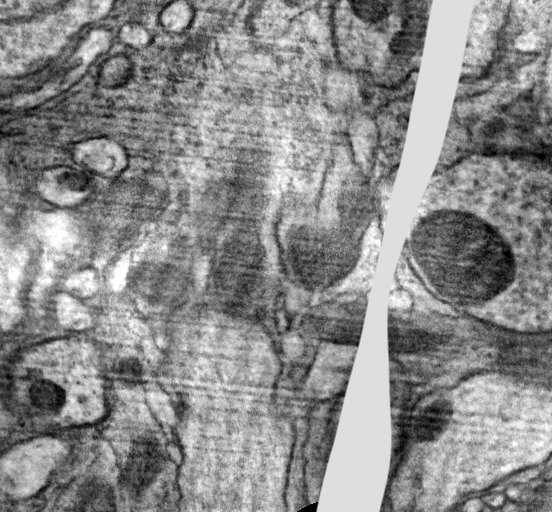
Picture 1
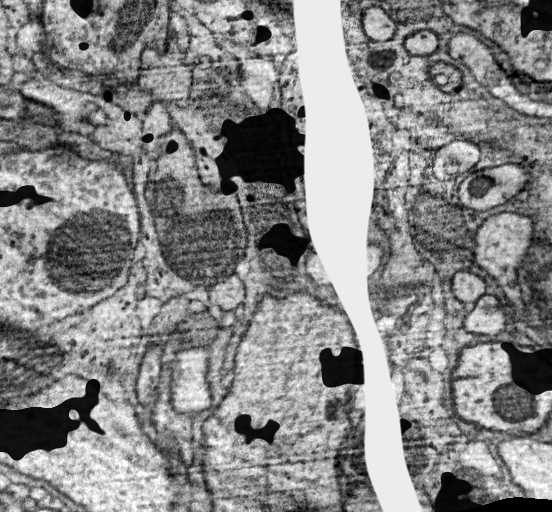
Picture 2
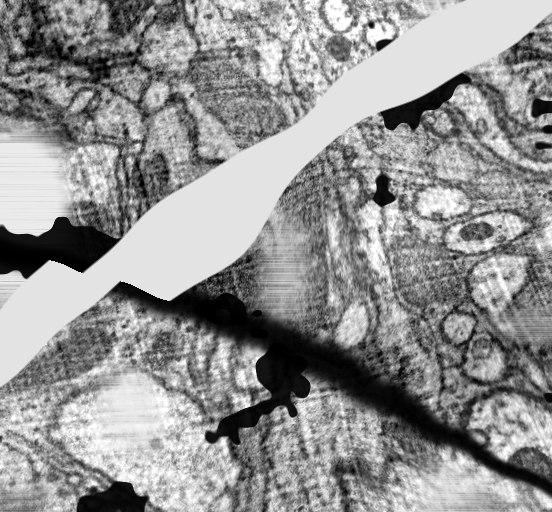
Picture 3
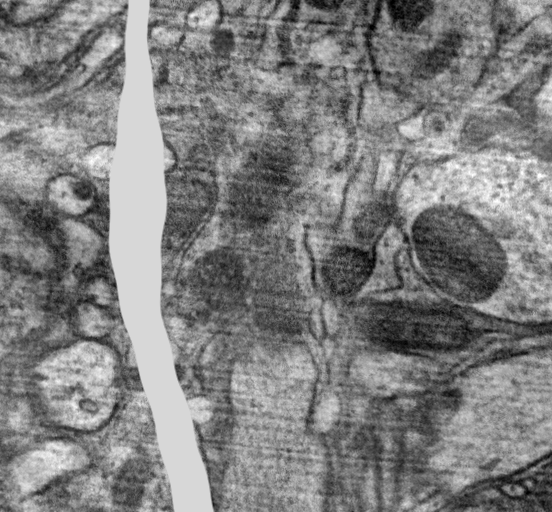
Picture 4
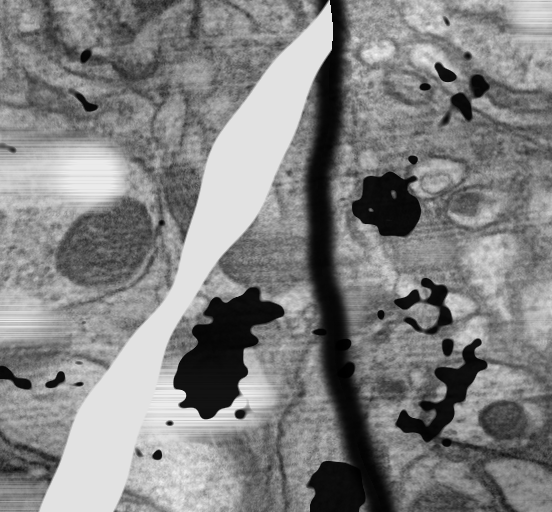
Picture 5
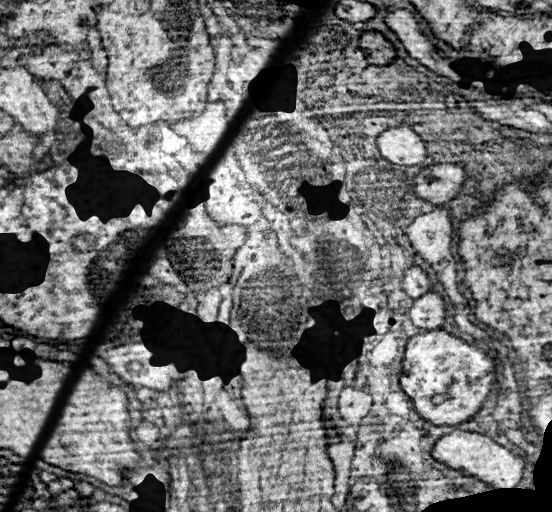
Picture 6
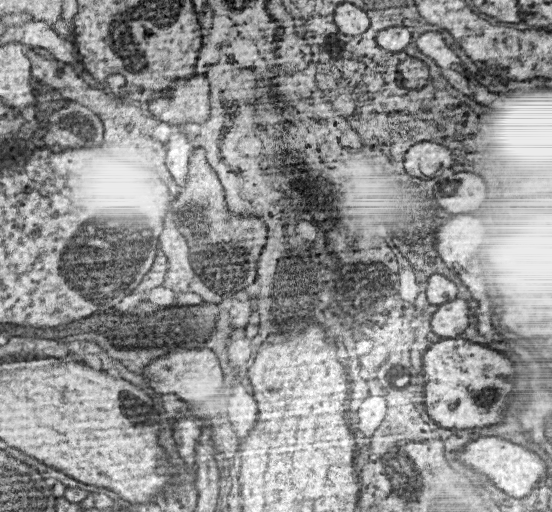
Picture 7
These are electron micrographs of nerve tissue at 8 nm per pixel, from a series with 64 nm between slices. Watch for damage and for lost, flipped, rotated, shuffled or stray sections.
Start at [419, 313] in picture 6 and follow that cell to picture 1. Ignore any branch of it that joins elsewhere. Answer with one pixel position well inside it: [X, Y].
[72, 314]

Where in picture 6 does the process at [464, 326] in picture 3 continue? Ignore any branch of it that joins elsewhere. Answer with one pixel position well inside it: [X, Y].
[416, 282]

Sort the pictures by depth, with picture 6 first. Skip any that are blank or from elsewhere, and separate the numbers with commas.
6, 4, 7, 1, 5, 2, 3

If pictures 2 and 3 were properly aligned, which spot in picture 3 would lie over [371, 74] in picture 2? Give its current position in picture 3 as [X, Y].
[327, 63]

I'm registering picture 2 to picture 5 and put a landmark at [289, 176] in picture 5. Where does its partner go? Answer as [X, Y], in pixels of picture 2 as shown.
[206, 169]

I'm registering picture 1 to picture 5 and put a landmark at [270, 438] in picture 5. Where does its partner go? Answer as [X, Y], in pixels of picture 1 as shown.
[302, 429]

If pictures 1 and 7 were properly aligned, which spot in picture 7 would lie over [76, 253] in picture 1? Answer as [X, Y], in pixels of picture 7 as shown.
[451, 259]

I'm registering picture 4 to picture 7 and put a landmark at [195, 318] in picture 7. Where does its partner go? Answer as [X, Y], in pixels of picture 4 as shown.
[371, 316]

